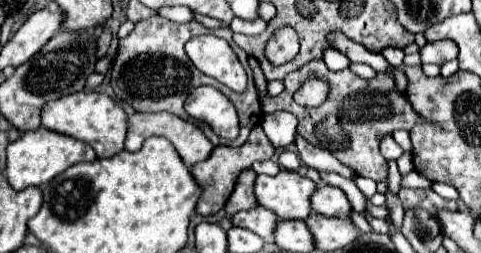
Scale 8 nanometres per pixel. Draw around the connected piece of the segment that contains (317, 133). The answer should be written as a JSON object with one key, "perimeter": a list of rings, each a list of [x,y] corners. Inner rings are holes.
{"perimeter":[[[316,59],[316,61],[308,61],[298,71],[288,73],[284,85],[286,89],[282,95],[262,97],[264,113],[274,113],[274,111],[294,113],[298,117],[298,133],[308,143],[324,151],[330,151],[340,163],[350,167],[356,175],[374,181],[380,181],[388,175],[388,163],[380,155],[380,141],[398,129],[410,131],[414,125],[424,123],[424,117],[418,117],[408,97],[396,89],[396,79],[390,73],[376,73],[374,79],[362,79],[354,75],[350,69],[330,71],[322,59]],[[310,73],[318,73],[320,77],[328,79],[332,85],[328,99],[318,107],[302,107],[292,99],[298,85]]]}

